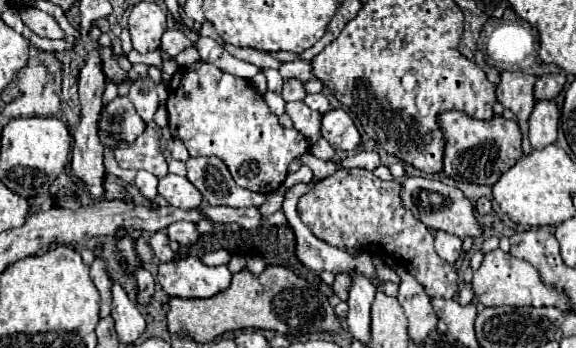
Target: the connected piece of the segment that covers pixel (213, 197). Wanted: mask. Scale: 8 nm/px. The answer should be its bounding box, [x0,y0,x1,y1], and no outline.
[186,157,266,207]

